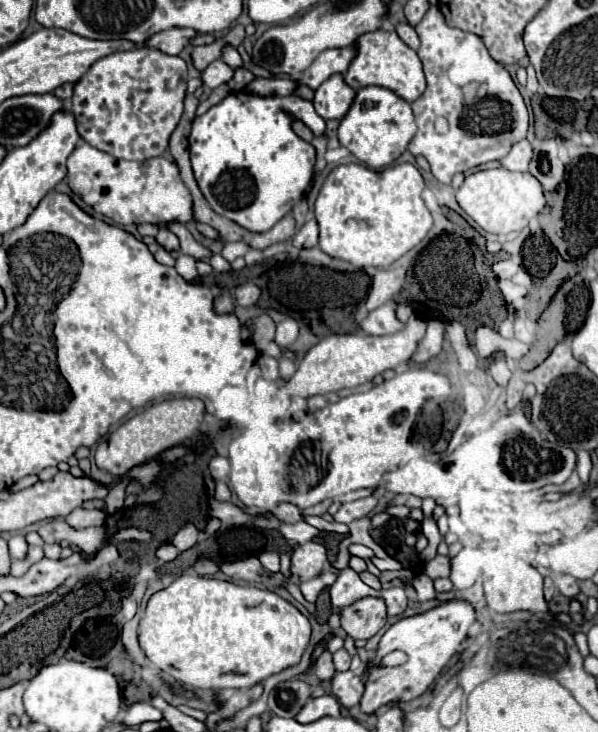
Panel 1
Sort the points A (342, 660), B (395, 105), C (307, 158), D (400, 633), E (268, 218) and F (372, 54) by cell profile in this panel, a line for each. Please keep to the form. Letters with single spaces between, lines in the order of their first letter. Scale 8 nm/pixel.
A
B
C E
D
F

